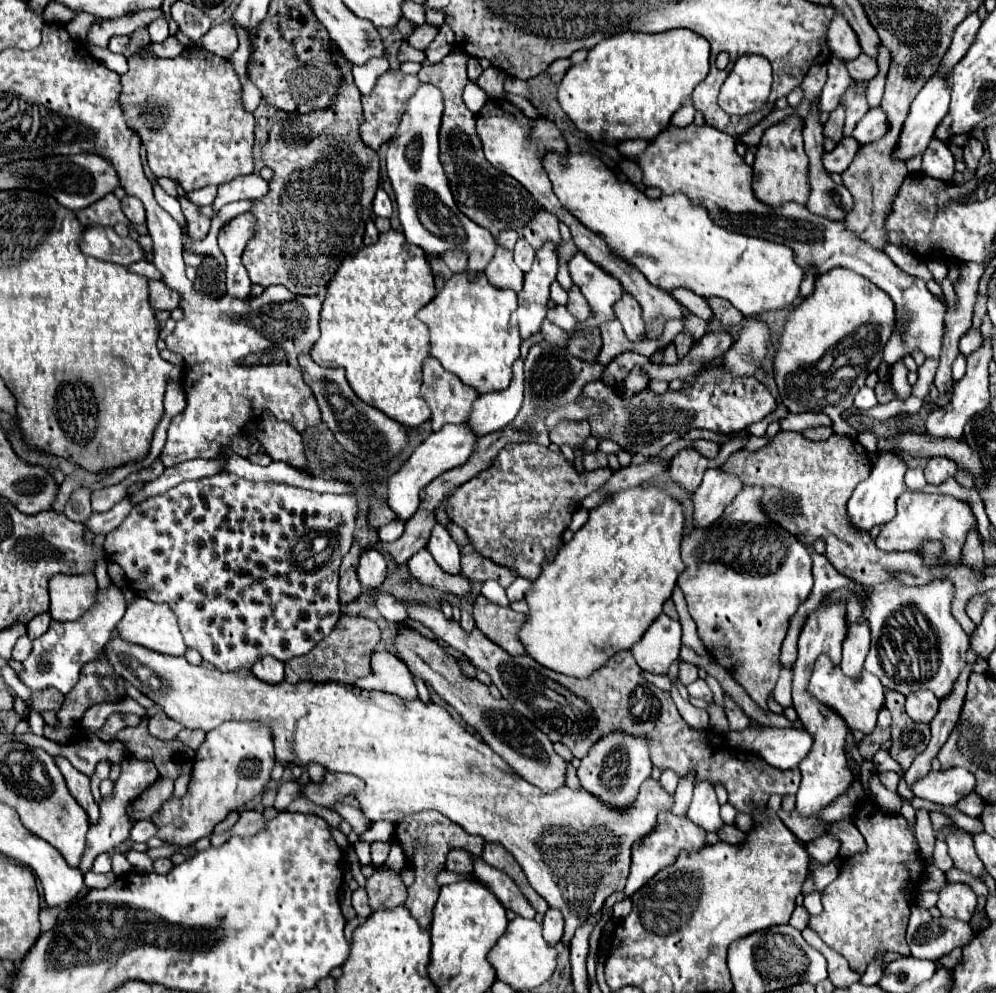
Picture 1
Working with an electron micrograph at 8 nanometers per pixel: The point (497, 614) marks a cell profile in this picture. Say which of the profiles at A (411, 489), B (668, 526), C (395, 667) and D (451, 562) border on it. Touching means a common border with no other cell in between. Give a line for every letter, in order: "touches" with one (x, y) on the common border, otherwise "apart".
A: apart
B: touches (520, 637)
C: apart
D: apart

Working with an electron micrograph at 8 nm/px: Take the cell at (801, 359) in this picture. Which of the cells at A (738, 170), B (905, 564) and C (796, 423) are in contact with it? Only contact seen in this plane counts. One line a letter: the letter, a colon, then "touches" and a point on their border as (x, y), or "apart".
A: touches (879, 288)
B: touches (844, 434)
C: touches (814, 413)

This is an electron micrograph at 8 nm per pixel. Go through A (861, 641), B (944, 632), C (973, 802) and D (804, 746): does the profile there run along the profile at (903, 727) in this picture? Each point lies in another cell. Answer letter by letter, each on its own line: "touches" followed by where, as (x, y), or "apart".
A: apart
B: touches (897, 691)
C: apart
D: apart

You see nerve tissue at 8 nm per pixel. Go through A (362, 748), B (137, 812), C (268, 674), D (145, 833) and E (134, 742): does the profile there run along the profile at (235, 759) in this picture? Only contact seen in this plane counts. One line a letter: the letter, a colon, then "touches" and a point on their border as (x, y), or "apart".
A: touches (254, 721)
B: touches (159, 808)
C: apart
D: touches (156, 825)
E: touches (193, 763)

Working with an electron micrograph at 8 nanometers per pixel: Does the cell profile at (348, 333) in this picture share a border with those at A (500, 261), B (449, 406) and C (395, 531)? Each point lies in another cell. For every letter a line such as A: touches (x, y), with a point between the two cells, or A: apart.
A: apart
B: touches (420, 388)
C: apart

